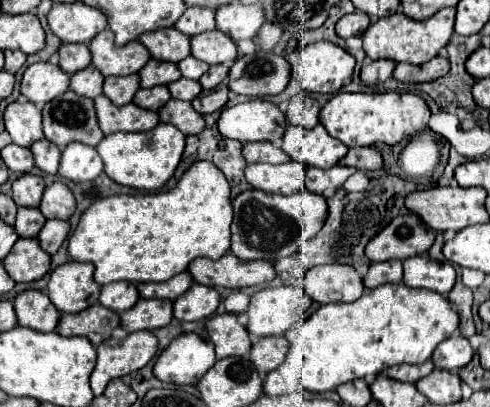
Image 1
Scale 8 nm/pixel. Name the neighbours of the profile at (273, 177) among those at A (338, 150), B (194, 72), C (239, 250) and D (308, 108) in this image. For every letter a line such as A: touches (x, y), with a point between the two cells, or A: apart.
A: touches (297, 160)
B: apart
C: touches (277, 193)
D: apart

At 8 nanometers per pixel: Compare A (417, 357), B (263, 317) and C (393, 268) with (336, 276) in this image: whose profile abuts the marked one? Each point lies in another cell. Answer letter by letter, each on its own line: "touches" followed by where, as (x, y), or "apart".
A: touches (345, 302)
B: touches (308, 295)
C: touches (363, 283)

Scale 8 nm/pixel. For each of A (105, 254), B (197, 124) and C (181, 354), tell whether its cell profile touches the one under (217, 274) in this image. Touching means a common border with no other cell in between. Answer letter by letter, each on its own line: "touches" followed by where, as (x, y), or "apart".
A: touches (205, 257)
B: apart
C: apart

